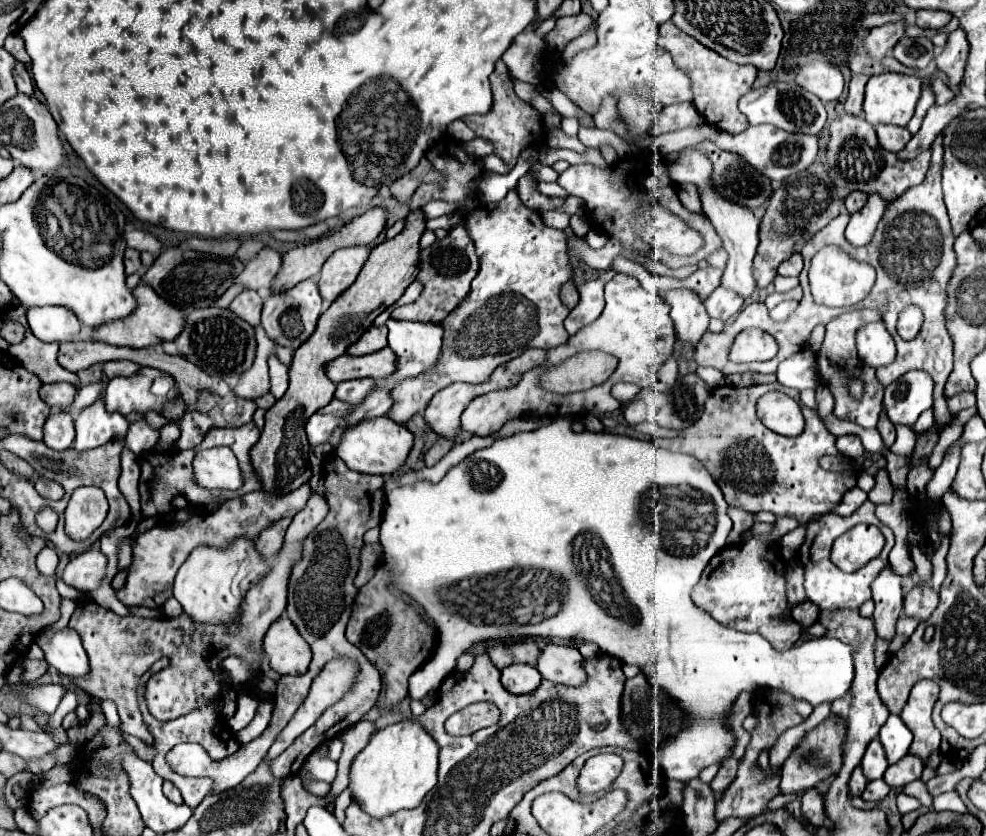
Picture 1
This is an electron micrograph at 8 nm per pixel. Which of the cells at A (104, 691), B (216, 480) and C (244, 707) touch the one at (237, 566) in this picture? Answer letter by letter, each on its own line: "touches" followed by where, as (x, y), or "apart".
A: touches (216, 624)
B: apart
C: apart

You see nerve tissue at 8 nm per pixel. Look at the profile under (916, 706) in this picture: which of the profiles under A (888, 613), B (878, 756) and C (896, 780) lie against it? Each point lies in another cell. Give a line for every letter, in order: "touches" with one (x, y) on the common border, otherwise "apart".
A: apart
B: apart
C: touches (917, 757)

